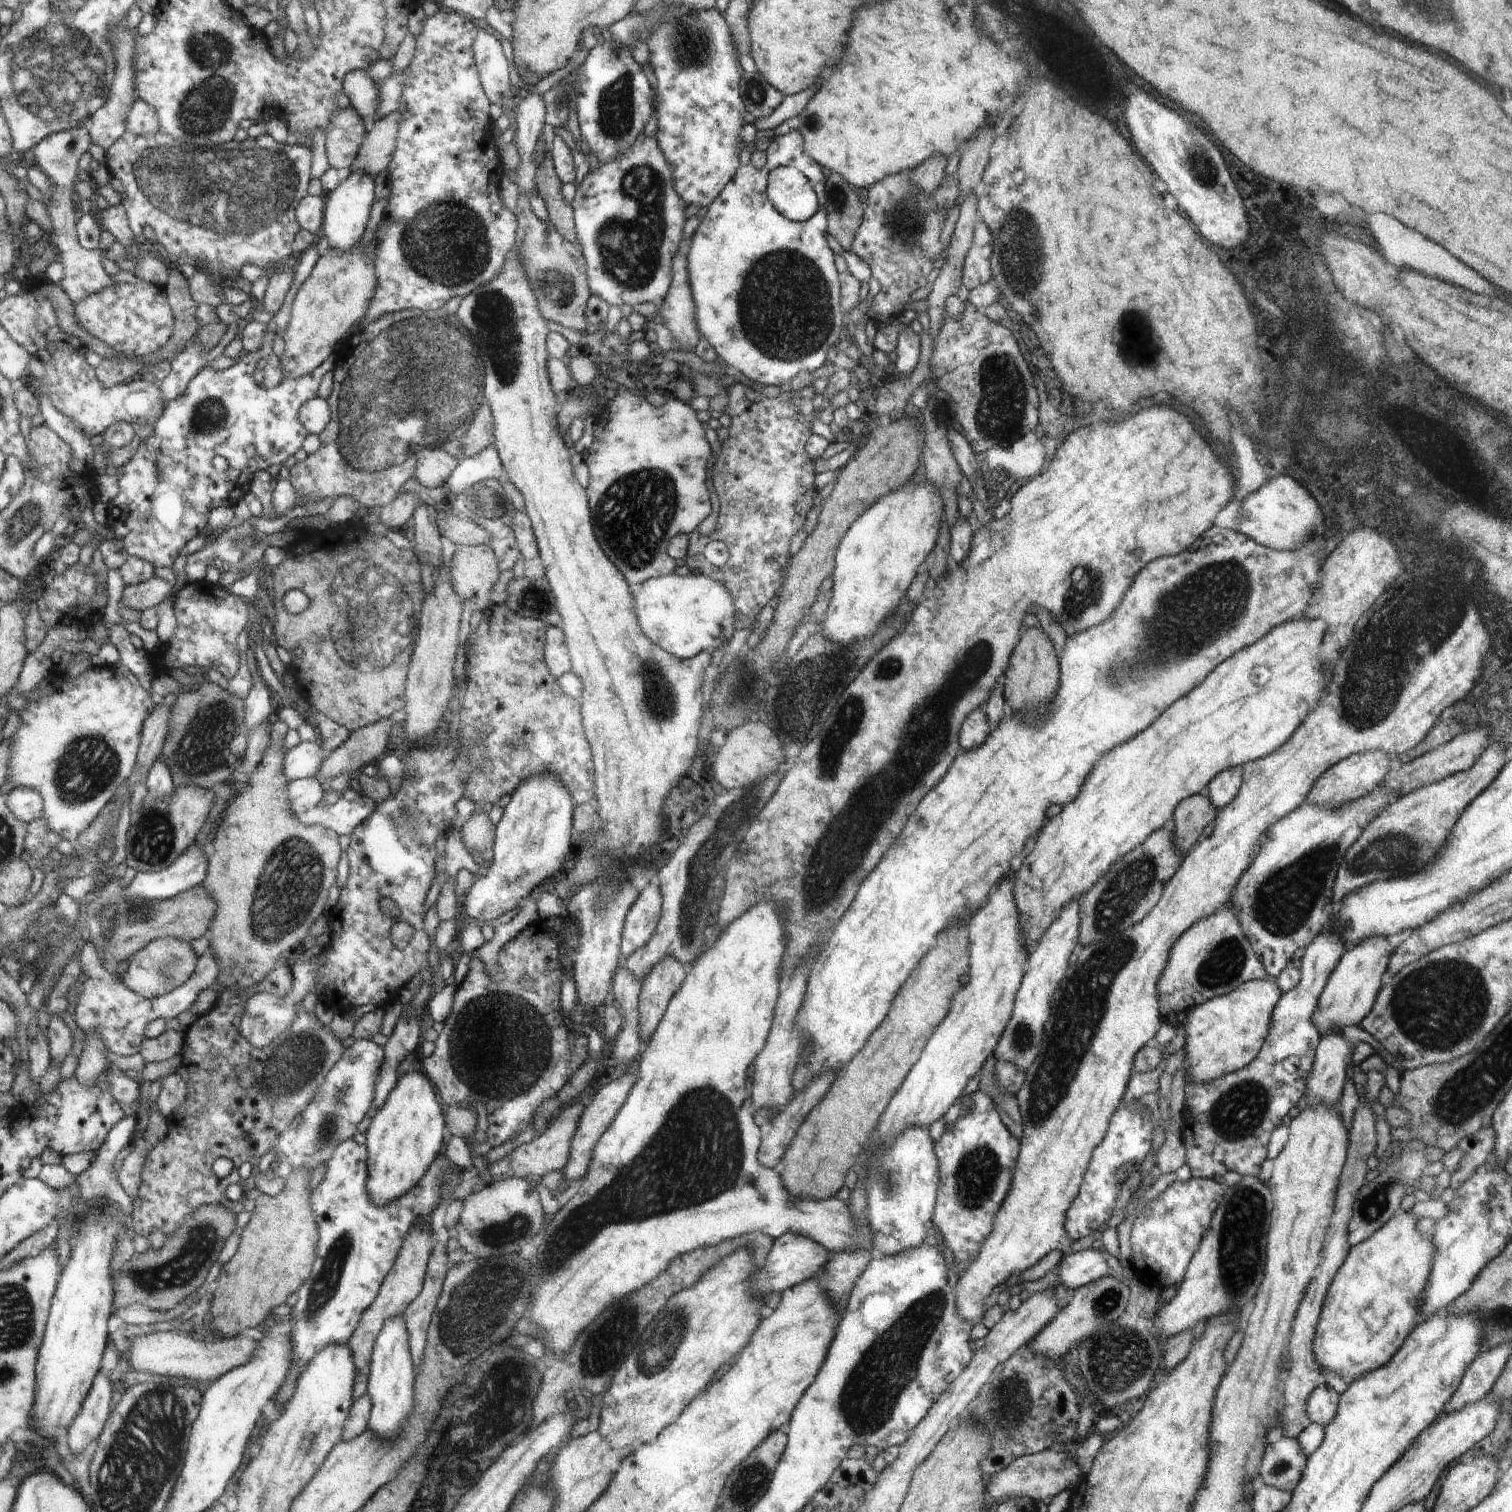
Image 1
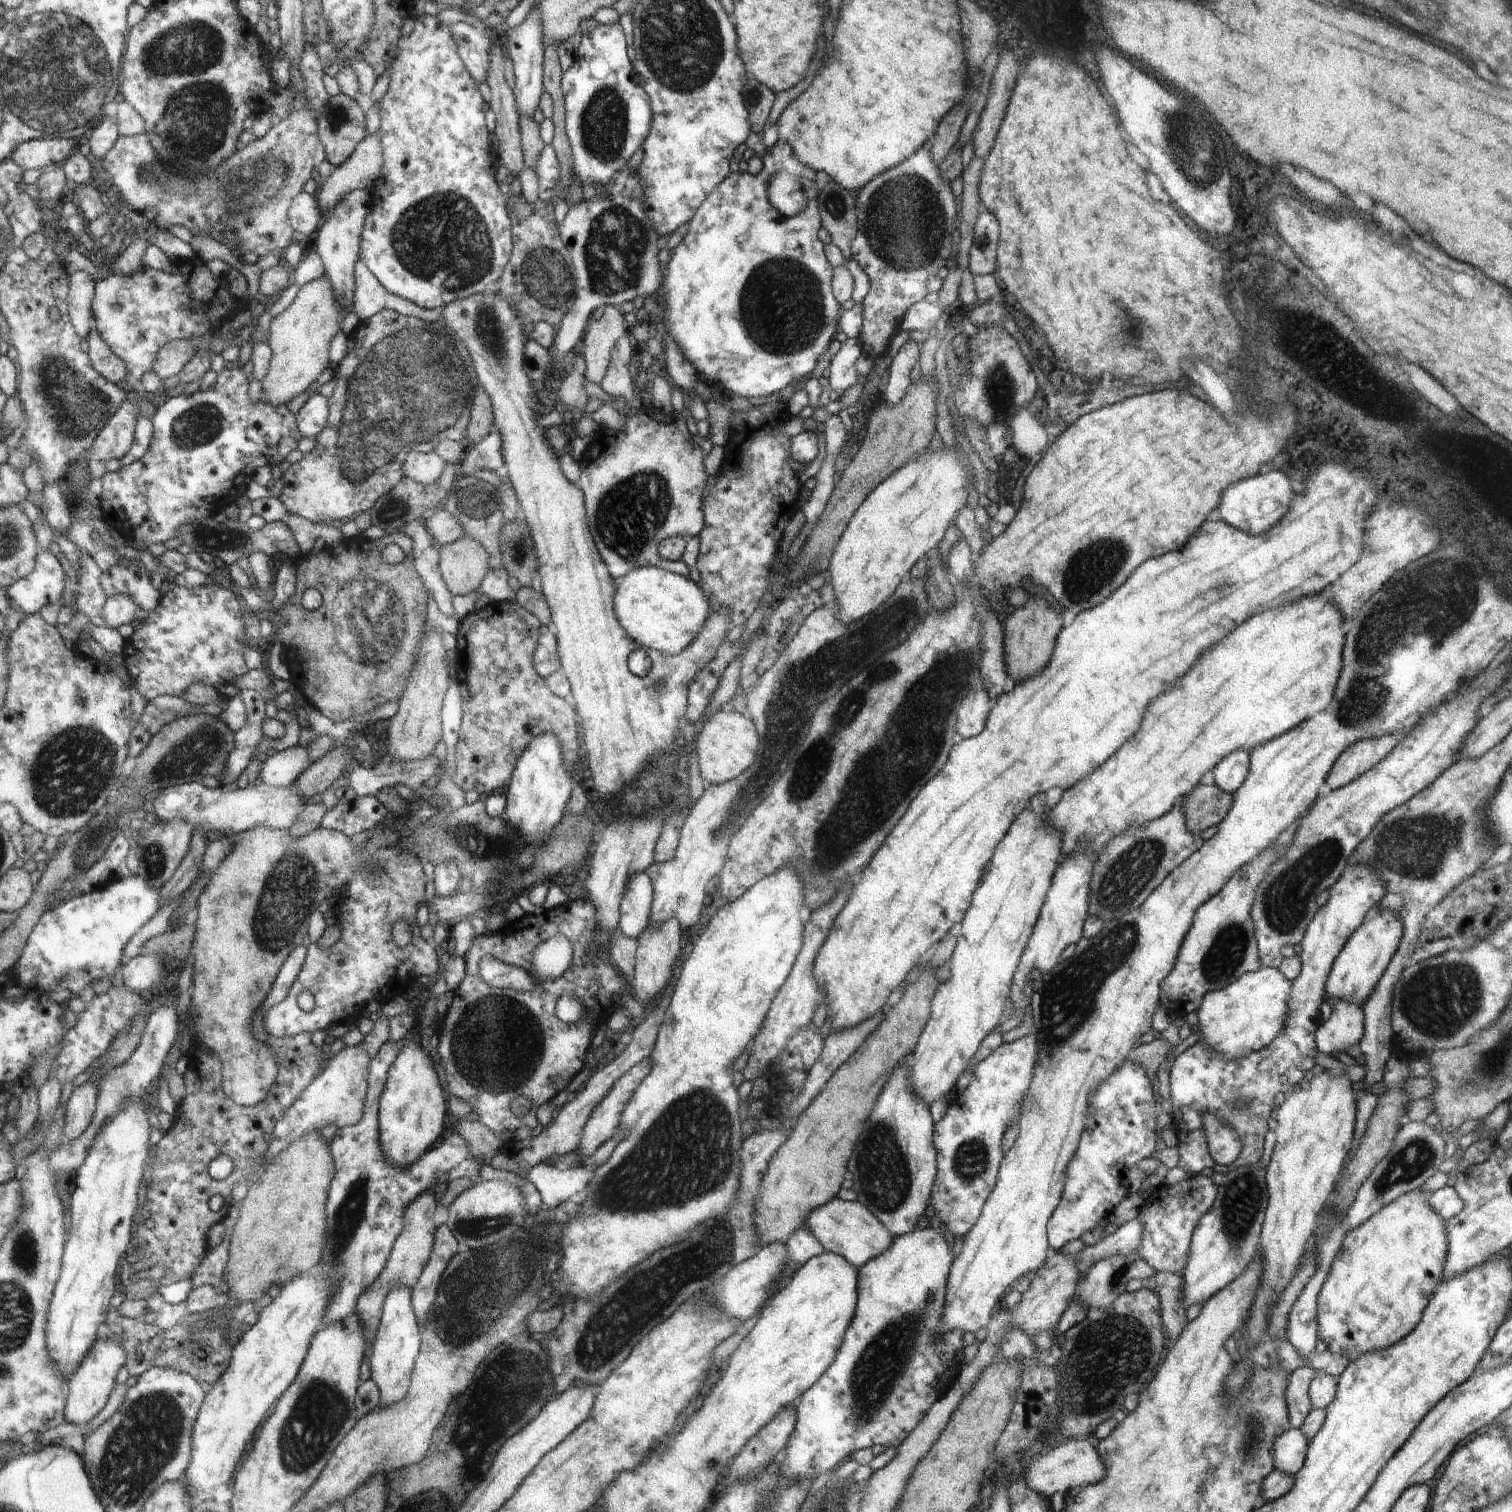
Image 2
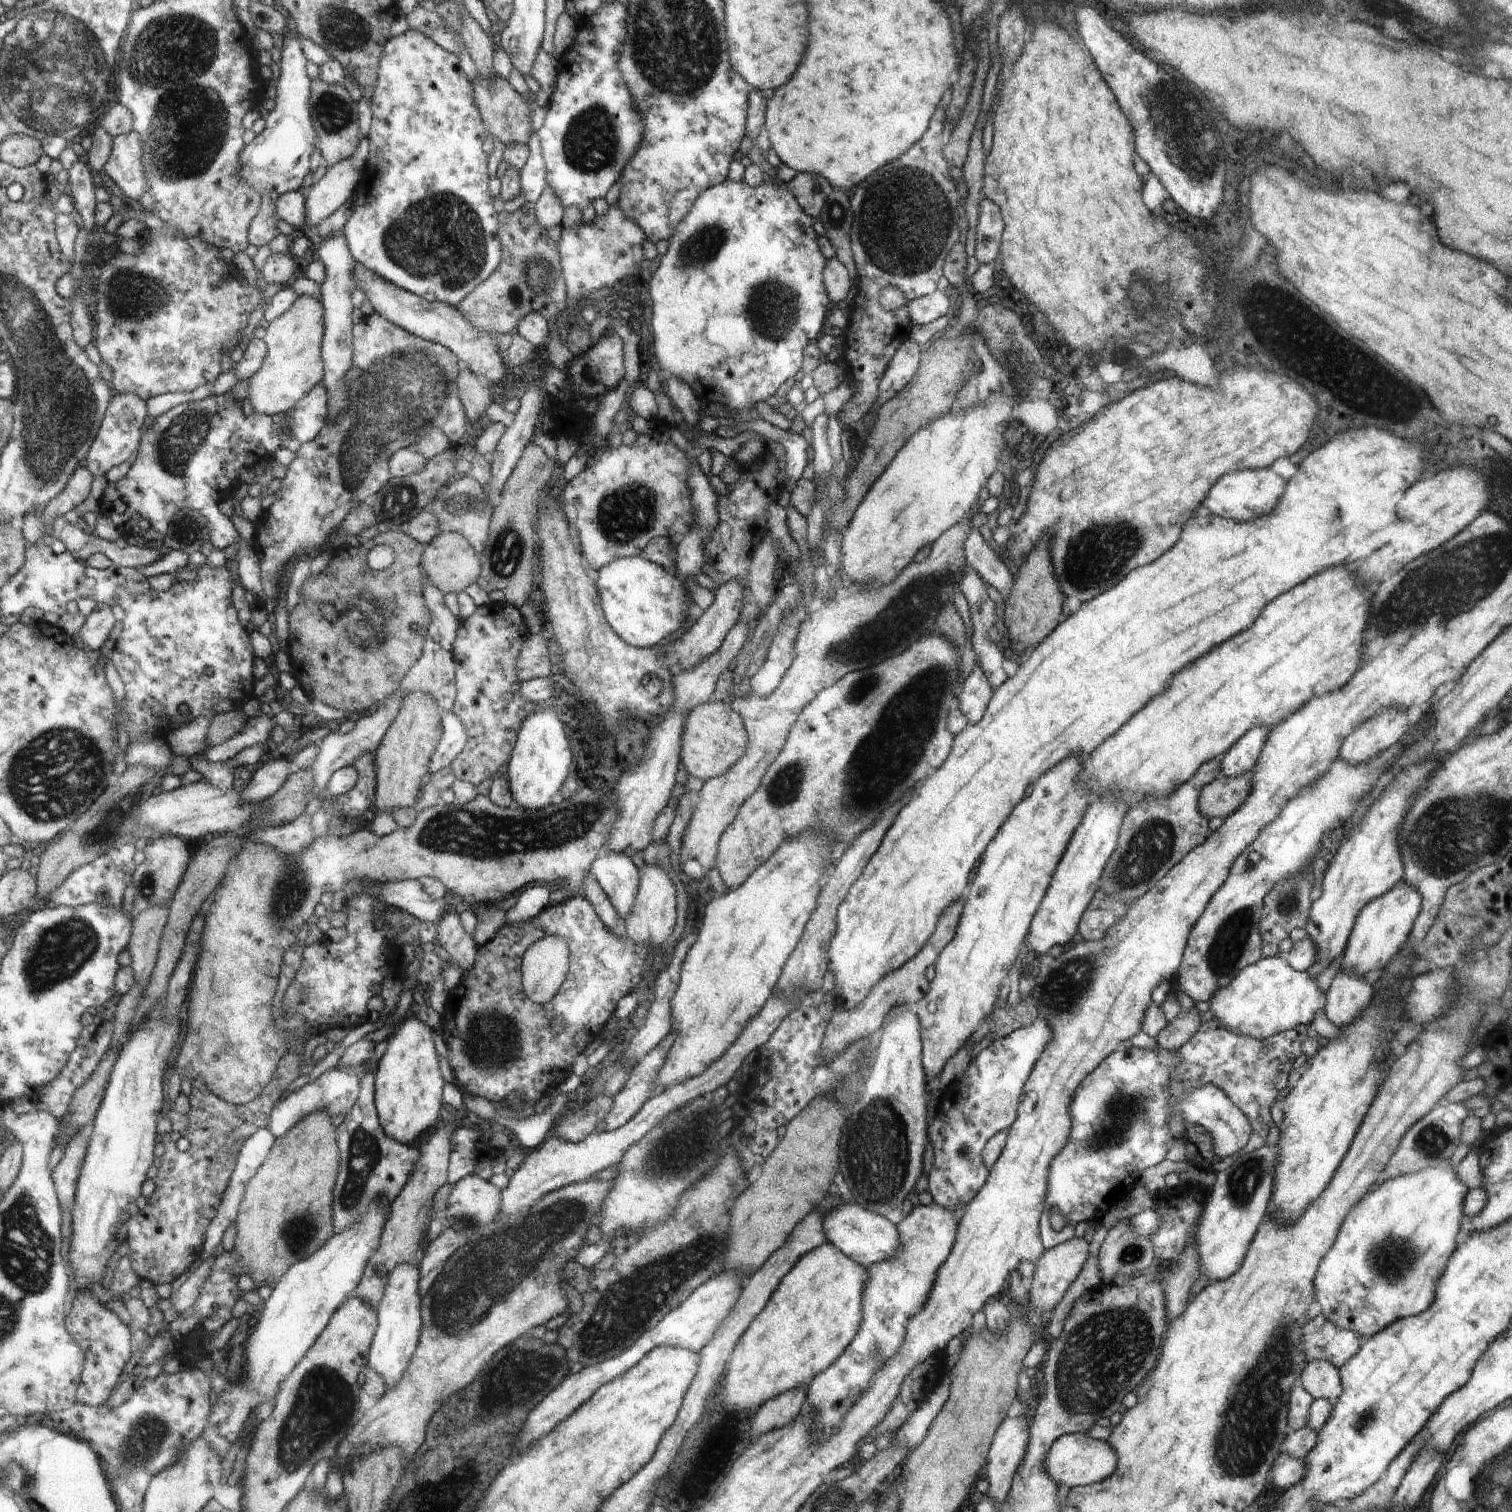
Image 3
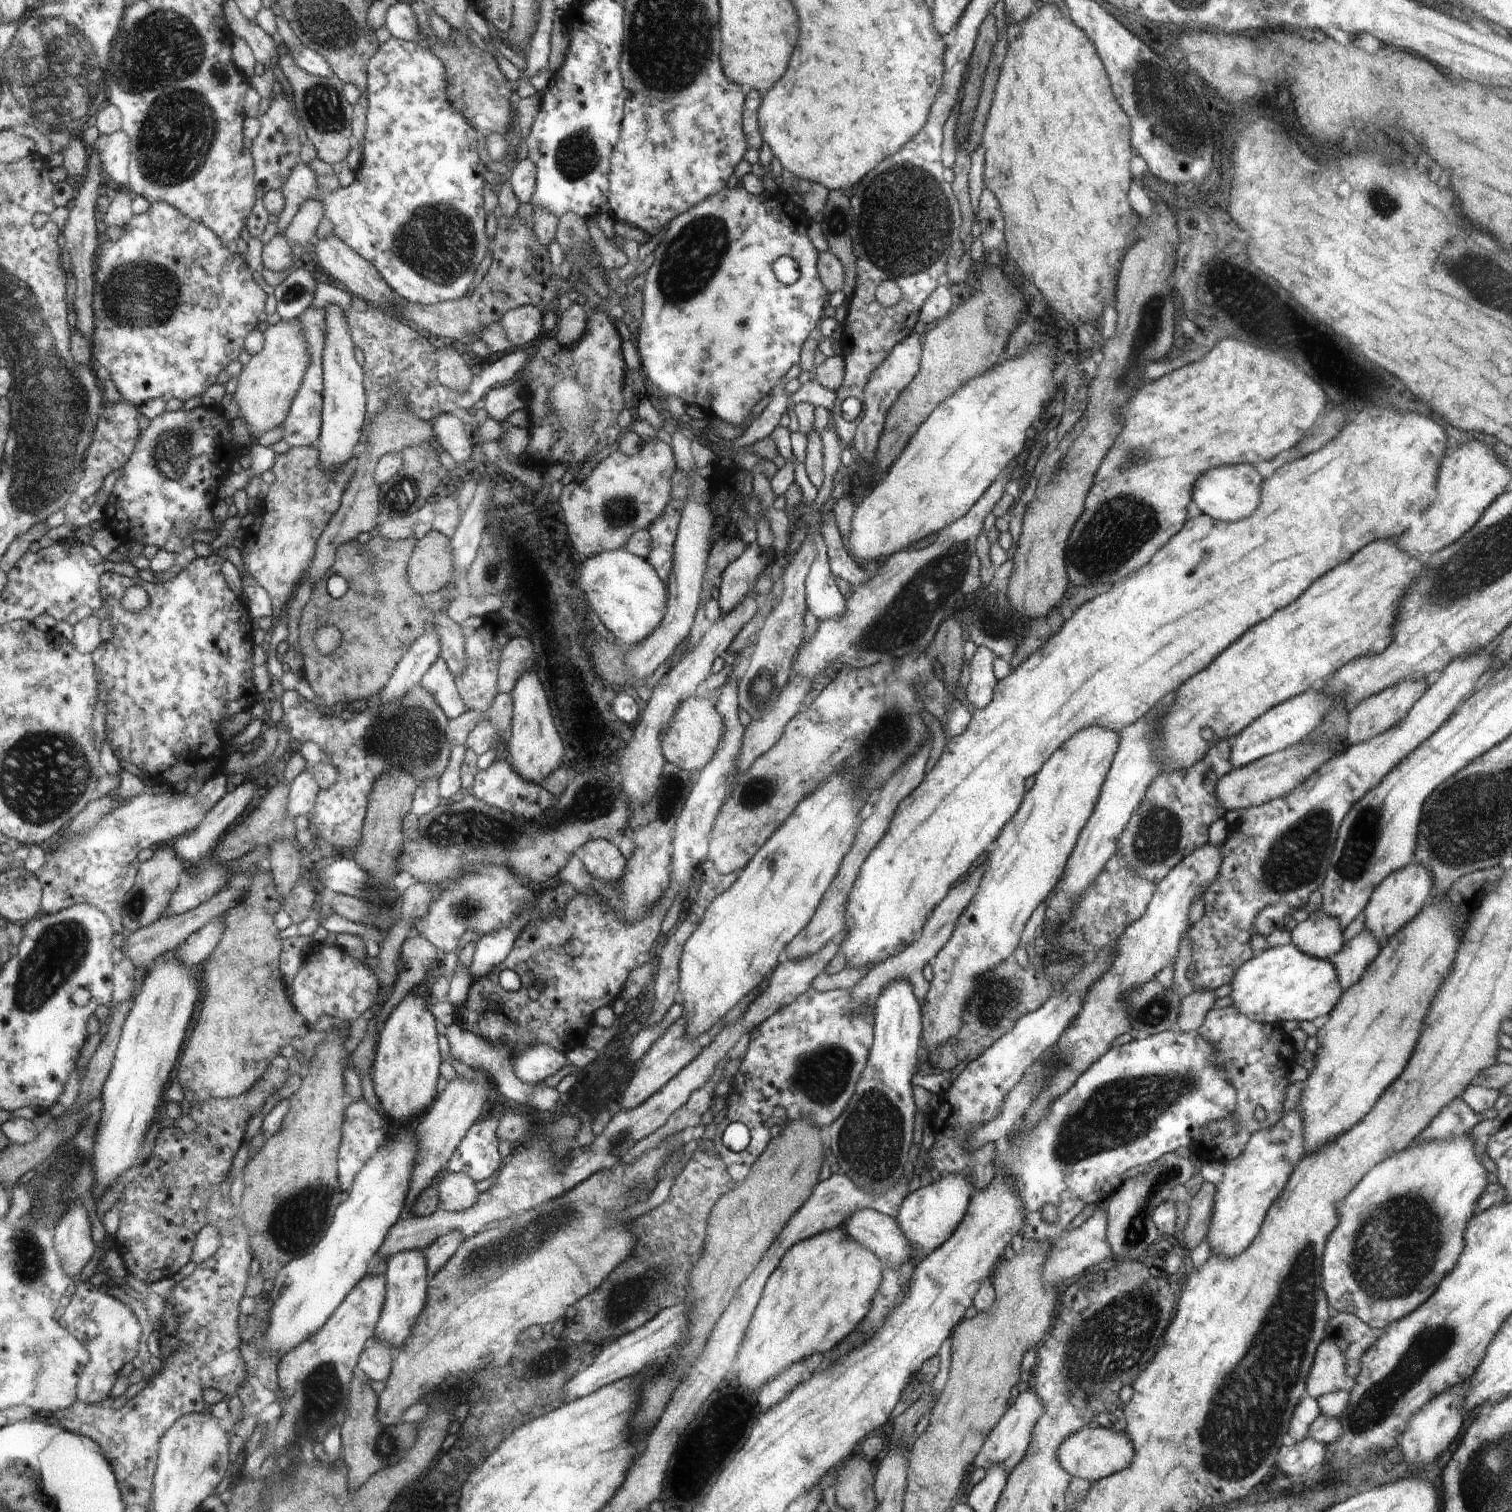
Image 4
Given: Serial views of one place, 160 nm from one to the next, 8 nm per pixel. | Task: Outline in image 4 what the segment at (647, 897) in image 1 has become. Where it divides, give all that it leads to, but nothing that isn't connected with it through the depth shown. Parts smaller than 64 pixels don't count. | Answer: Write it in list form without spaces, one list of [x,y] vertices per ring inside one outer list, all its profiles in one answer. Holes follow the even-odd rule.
[[[606,839],[588,841],[577,850],[576,856],[593,878],[605,880],[608,888],[625,873],[627,858],[613,842]]]

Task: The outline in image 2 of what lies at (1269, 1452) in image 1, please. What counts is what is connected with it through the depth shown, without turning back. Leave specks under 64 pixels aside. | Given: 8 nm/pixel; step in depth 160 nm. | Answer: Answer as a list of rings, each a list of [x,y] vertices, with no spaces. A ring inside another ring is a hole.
[[[1300,1429],[1284,1431],[1272,1445],[1275,1468],[1294,1476],[1304,1464],[1308,1445],[1309,1440]]]

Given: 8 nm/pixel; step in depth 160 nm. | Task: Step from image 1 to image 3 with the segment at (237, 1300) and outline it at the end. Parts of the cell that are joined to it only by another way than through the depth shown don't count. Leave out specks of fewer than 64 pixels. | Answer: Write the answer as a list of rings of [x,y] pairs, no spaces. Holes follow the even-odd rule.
[[[324,1111],[310,1113],[284,1137],[275,1139],[266,1160],[245,1184],[245,1193],[234,1222],[237,1237],[233,1251],[241,1256],[243,1266],[248,1268],[247,1275],[255,1282],[257,1288],[263,1285],[271,1287],[276,1285],[276,1282],[292,1268],[294,1262],[300,1262],[302,1258],[308,1258],[316,1253],[336,1233],[333,1202],[340,1156],[338,1156],[337,1128],[331,1118]]]

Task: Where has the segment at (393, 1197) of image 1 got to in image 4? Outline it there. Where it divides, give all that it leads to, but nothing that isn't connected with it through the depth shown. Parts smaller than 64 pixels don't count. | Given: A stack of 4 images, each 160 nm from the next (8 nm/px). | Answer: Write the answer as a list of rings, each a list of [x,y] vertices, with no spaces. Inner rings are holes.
[[[408,994],[379,1029],[370,1068],[374,1092],[389,1122],[408,1120],[435,1101],[440,1064],[434,1015],[423,1000]]]

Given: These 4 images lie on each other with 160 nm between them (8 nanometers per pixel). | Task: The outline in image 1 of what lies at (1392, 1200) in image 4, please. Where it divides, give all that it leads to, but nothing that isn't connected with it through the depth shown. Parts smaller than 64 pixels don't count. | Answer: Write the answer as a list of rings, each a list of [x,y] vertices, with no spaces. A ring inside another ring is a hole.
[[[1398,1210],[1370,1238],[1350,1248],[1329,1286],[1313,1340],[1314,1354],[1322,1370],[1335,1372],[1347,1384],[1390,1362],[1412,1327],[1418,1323],[1421,1298],[1429,1281],[1435,1246],[1430,1238],[1416,1230],[1417,1221],[1413,1214]]]

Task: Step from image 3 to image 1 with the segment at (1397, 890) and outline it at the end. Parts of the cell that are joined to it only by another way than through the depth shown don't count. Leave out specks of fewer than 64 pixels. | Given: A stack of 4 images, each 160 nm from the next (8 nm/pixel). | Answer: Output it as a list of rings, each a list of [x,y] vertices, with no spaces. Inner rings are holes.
[[[1374,936],[1361,944],[1348,946],[1334,967],[1328,982],[1319,996],[1313,1023],[1320,1036],[1334,1035],[1346,1027],[1358,1026],[1372,1010],[1381,989],[1382,974],[1387,971],[1393,948],[1386,937]]]

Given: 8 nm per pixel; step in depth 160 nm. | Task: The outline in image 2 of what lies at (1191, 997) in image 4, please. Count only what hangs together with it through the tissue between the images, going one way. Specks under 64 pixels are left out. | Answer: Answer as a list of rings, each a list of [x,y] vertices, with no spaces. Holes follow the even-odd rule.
[[[1155,1038],[1150,1043],[1142,1043],[1132,1050],[1132,1060],[1143,1066],[1149,1075],[1150,1080],[1154,1082],[1154,1092],[1156,1092],[1156,1098],[1158,1098],[1158,1086],[1160,1083],[1156,1076],[1158,1066],[1162,1064],[1162,1061],[1168,1057],[1170,1050],[1170,1044],[1166,1039],[1158,1040]]]

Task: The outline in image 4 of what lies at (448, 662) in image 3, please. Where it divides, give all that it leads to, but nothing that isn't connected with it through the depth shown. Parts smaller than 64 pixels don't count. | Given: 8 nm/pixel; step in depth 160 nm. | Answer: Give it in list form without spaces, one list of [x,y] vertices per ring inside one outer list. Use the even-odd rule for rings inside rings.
[[[438,657],[424,673],[420,686],[432,695],[434,702],[444,711],[448,718],[458,718],[468,710],[464,697],[458,691],[453,674],[449,671],[446,661]]]

